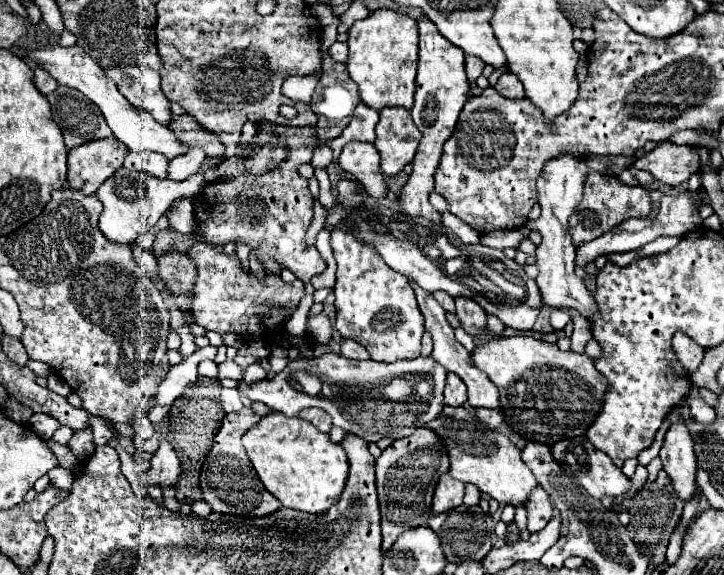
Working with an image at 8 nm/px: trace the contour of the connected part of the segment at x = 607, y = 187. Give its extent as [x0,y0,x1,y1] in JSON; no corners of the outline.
[570,171,652,239]

